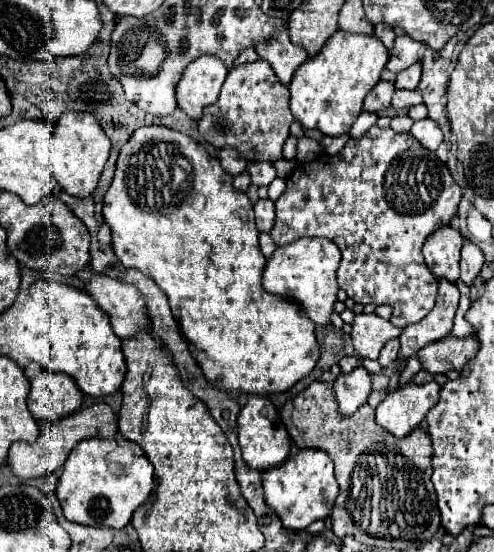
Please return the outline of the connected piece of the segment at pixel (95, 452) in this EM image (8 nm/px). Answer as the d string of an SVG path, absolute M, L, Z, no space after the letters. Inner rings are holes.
M117 434L115 438L89 438L77 444L63 466L57 498L65 518L71 522L123 528L131 520L137 506L149 498L151 490L153 466L147 460L143 448Z

